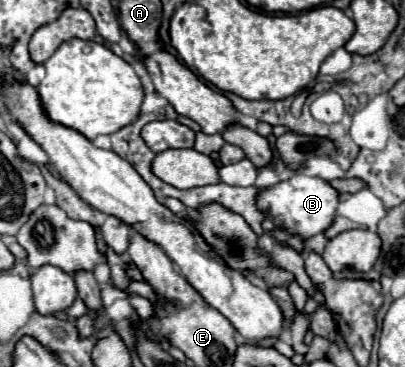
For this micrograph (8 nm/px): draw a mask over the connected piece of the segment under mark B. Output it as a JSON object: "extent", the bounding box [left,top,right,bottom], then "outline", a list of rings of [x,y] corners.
{"extent":[255,166,339,240],"outline":[[[301,166],[301,168],[293,170],[287,180],[281,180],[267,188],[259,188],[257,196],[255,196],[255,206],[257,206],[257,210],[265,212],[277,228],[281,228],[301,240],[309,240],[309,238],[325,232],[333,224],[335,212],[339,206],[339,192],[327,180],[323,180],[319,176],[303,174],[303,166]]]}

